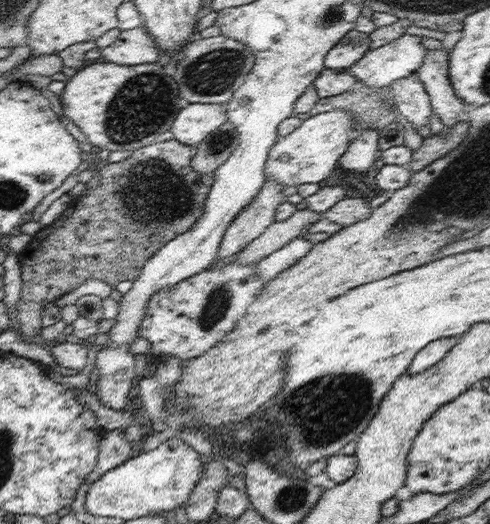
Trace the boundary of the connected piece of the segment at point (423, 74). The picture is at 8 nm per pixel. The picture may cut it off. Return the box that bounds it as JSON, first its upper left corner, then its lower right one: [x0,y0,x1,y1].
[415,47,465,127]

